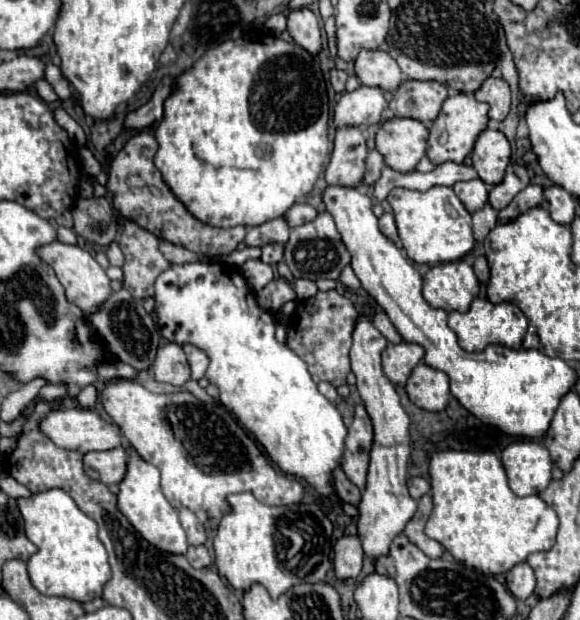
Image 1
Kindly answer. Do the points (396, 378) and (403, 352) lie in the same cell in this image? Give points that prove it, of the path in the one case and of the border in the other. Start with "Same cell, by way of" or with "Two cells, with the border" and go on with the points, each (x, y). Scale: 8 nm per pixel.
Same cell, by way of (398, 365)

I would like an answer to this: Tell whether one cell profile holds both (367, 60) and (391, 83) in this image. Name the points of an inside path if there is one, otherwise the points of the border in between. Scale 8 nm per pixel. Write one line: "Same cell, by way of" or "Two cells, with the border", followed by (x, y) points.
Same cell, by way of (382, 66)

